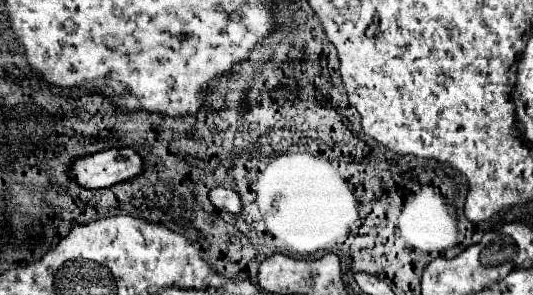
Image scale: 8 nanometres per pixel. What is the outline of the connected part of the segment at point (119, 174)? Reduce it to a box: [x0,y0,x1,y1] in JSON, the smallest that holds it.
[68,149,142,189]

